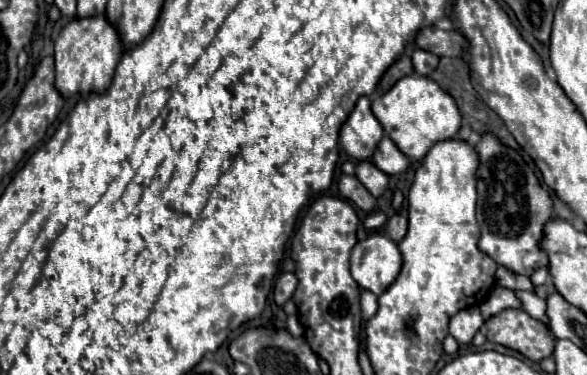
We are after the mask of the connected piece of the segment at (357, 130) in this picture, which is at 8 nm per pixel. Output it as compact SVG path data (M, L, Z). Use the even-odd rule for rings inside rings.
M361 97L353 113L339 131L339 143L353 159L363 161L371 159L381 137L383 137L383 127L379 125L379 121L371 111L371 101L367 97Z

